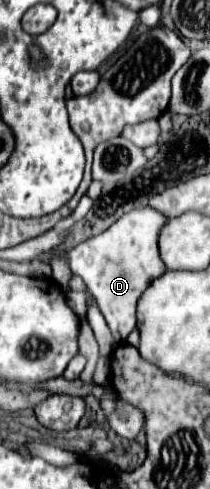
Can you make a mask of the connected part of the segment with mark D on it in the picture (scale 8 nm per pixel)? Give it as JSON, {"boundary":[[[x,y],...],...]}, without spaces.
{"boundary":[[[152,208],[132,210],[106,232],[78,244],[64,256],[72,274],[80,276],[96,298],[96,304],[116,342],[124,342],[126,336],[136,328],[136,302],[140,294],[166,272],[158,252],[158,232],[166,220],[168,218]]]}

